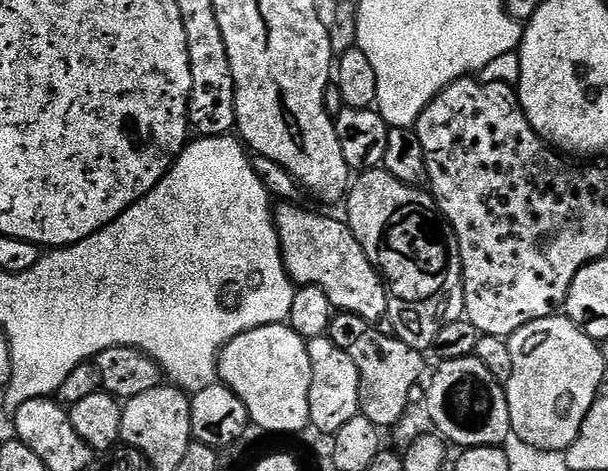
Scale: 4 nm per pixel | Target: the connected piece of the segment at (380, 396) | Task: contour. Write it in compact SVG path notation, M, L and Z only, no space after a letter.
M393 333L362 334L348 349L360 372L360 414L380 428L394 426L410 406L410 393L422 378L423 351L413 350Z

